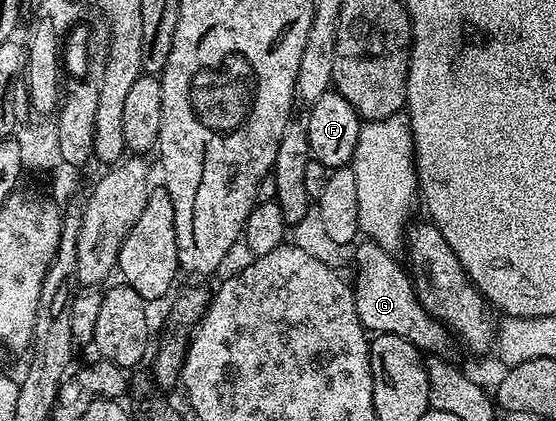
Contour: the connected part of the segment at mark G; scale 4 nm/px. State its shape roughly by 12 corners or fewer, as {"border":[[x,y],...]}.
{"border":[[381,246],[354,256],[356,314],[370,334],[396,334],[426,354],[447,329]]}

